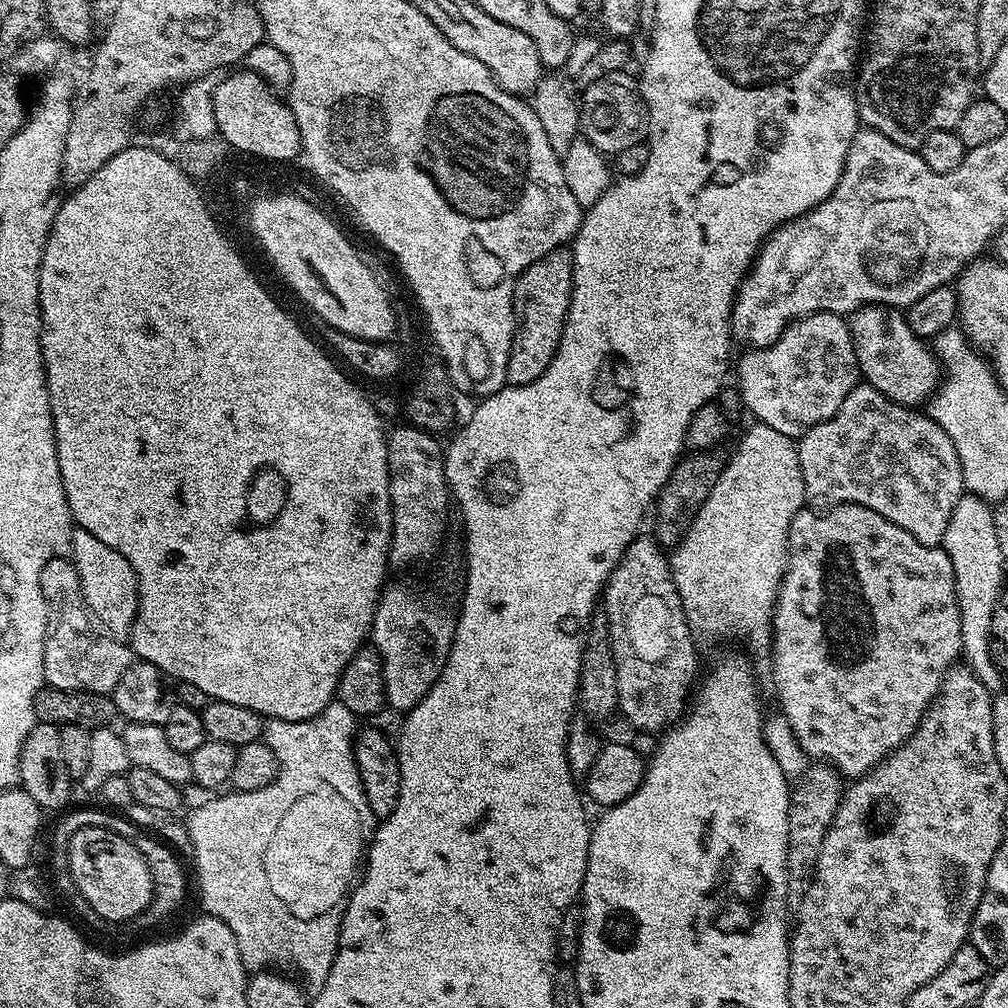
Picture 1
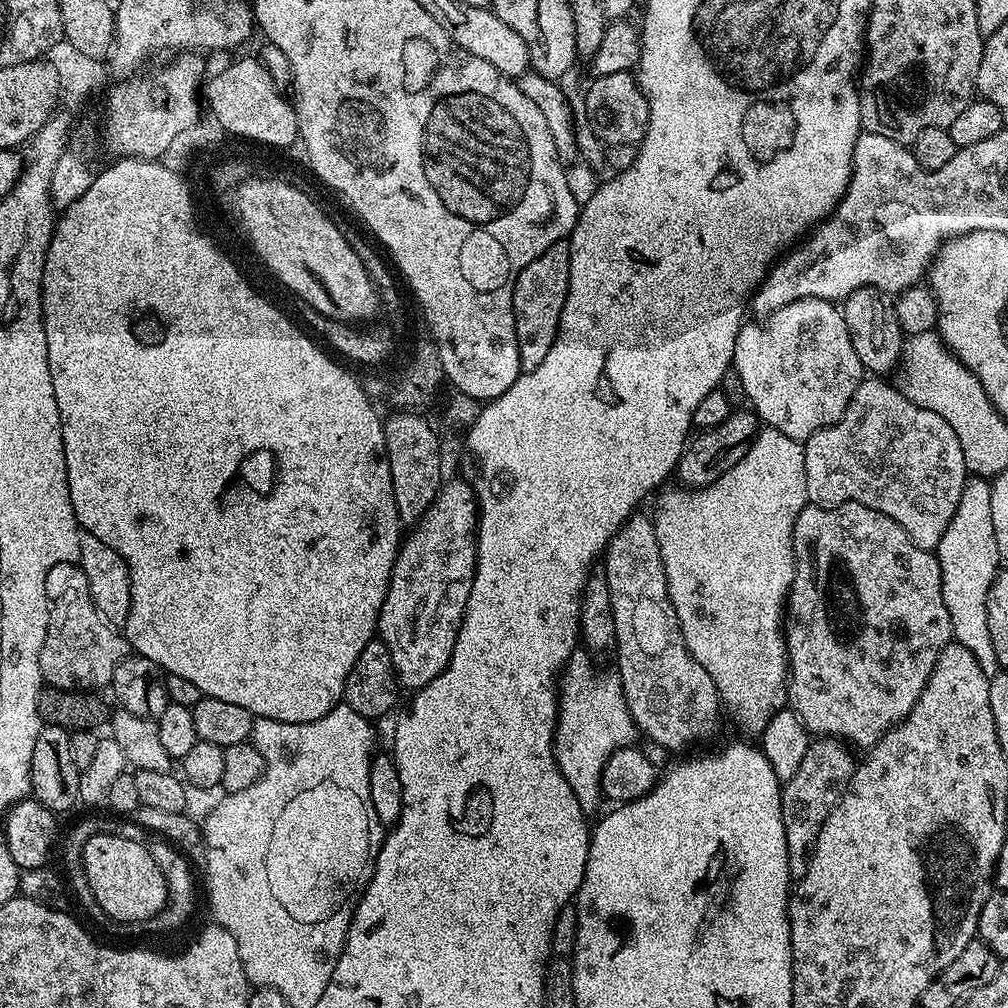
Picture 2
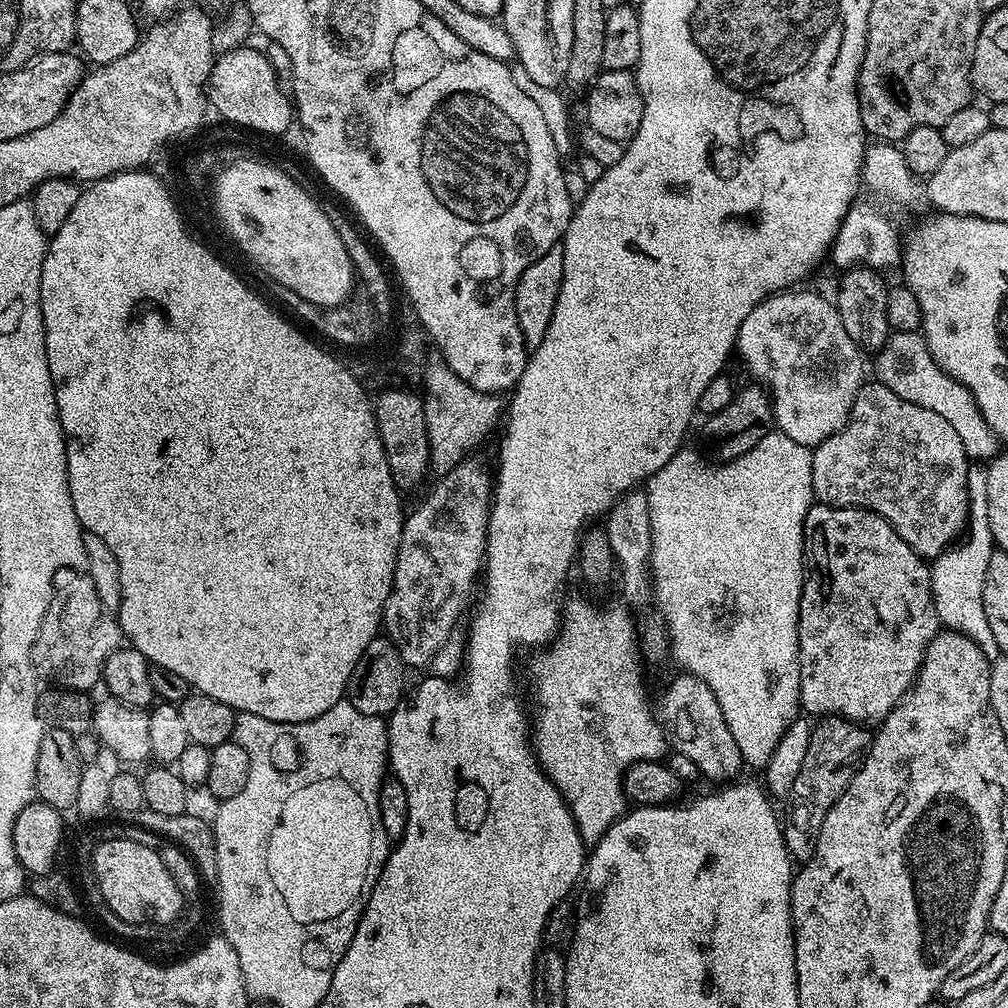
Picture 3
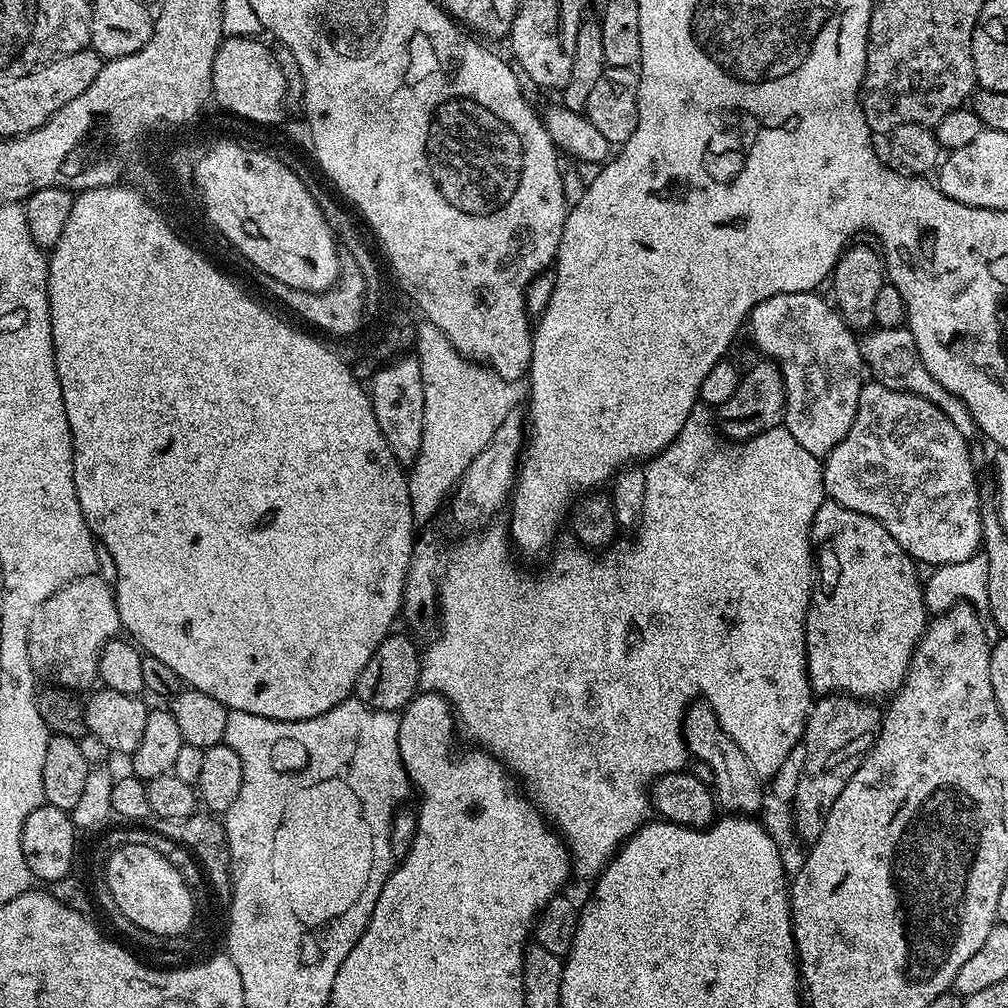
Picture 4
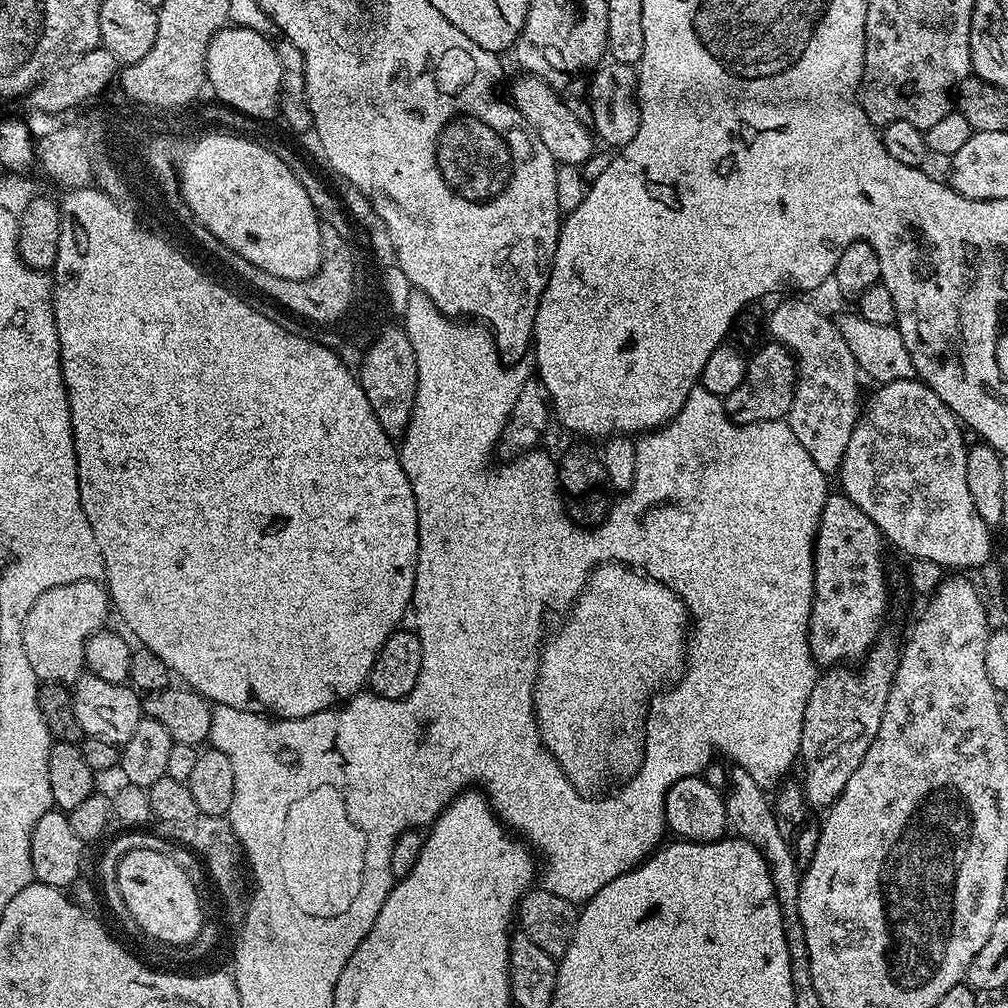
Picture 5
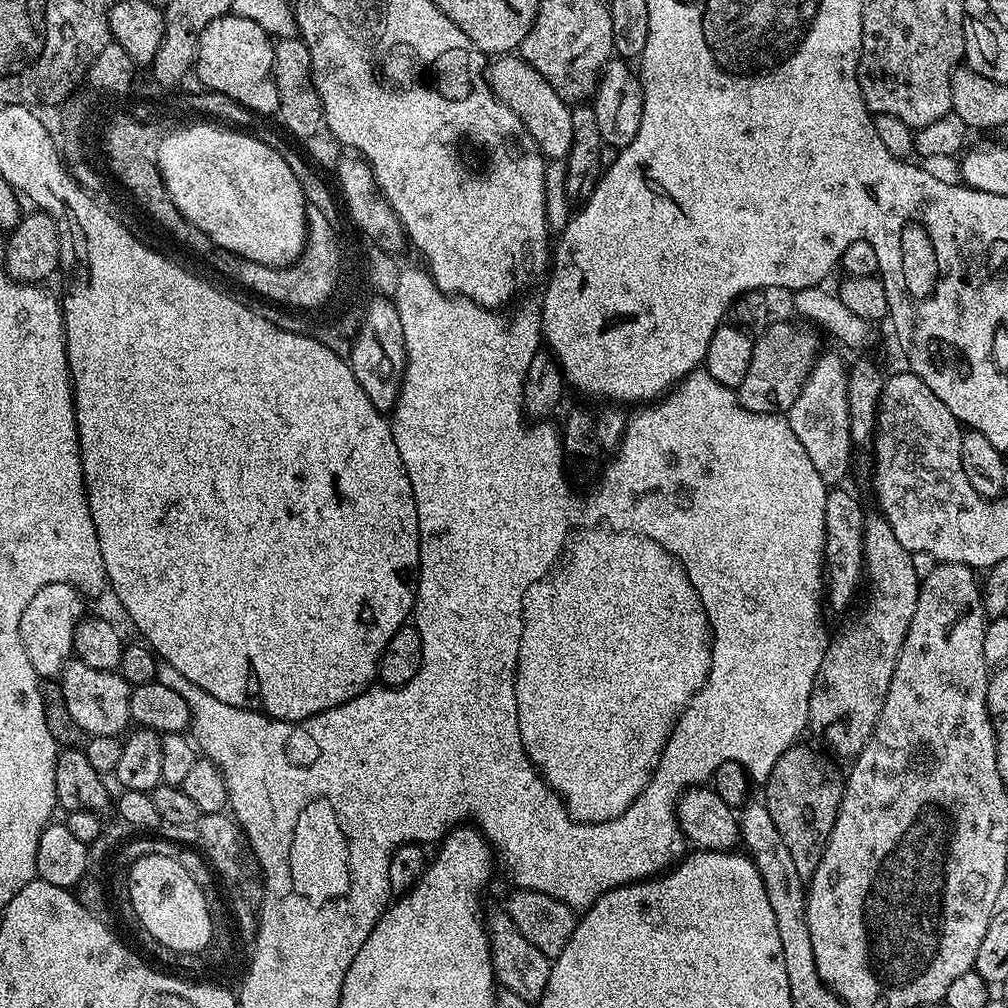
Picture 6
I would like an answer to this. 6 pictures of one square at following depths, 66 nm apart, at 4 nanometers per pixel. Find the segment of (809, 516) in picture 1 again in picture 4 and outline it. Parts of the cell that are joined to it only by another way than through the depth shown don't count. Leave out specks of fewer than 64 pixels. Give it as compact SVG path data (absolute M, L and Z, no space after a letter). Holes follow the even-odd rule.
M831 498L825 499L824 504L818 506L818 514L814 514L812 546L814 549L814 587L812 589L812 601L808 603L808 613L804 623L804 637L806 638L808 681L812 683L813 693L855 696L856 699L865 702L879 701L879 696L884 696L883 698L891 697L904 684L914 650L930 623L930 613L928 607L924 604L922 576L916 573L916 568L918 569L917 561L908 556L906 550L902 550L902 546L898 546L898 542L894 542L890 530L886 530L886 526L882 526L882 522L878 522L858 510L850 510L846 506L837 504Z

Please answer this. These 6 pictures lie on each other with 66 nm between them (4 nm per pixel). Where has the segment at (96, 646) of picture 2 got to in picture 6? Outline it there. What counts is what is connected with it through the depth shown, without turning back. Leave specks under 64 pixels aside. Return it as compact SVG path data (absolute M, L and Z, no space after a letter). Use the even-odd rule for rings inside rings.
M54 582L50 586L42 586L42 590L34 594L30 606L22 610L20 637L24 643L24 653L30 658L37 676L59 677L60 671L73 659L74 630L85 619L84 603L85 597L74 585Z

